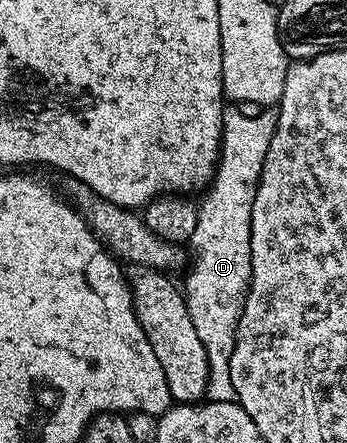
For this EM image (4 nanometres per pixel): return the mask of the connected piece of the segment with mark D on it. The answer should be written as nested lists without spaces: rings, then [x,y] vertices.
[[[234,104],[223,109],[218,165],[214,167],[214,176],[208,189],[201,195],[203,198],[197,207],[195,232],[188,243],[189,249],[194,249],[195,254],[192,254],[192,261],[185,271],[184,295],[188,316],[192,318],[192,326],[196,328],[210,365],[205,397],[211,402],[235,401],[230,356],[238,315],[242,313],[242,303],[252,272],[252,200],[256,196],[258,177],[264,168],[264,156],[268,156],[268,144],[274,135],[275,117],[275,111],[270,108],[264,108],[260,116],[253,118],[242,116]]]

